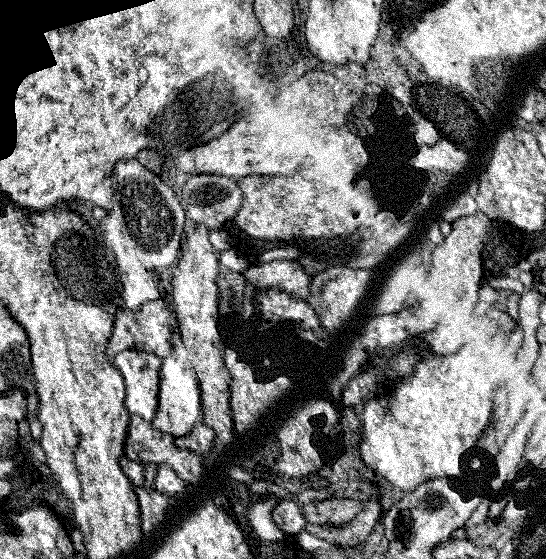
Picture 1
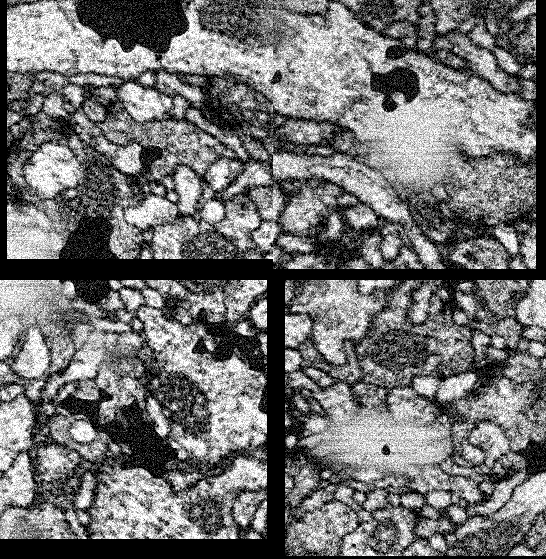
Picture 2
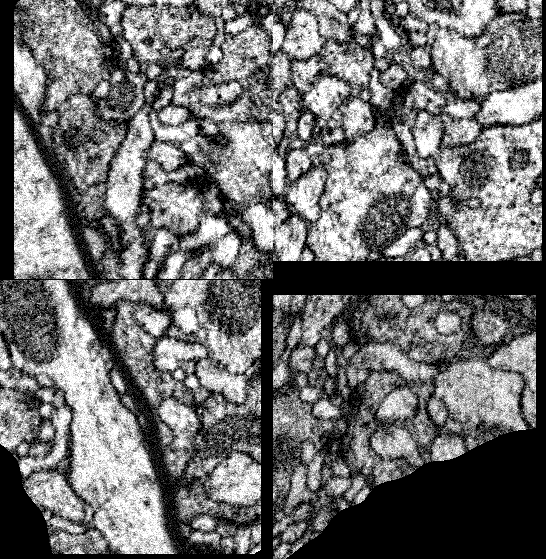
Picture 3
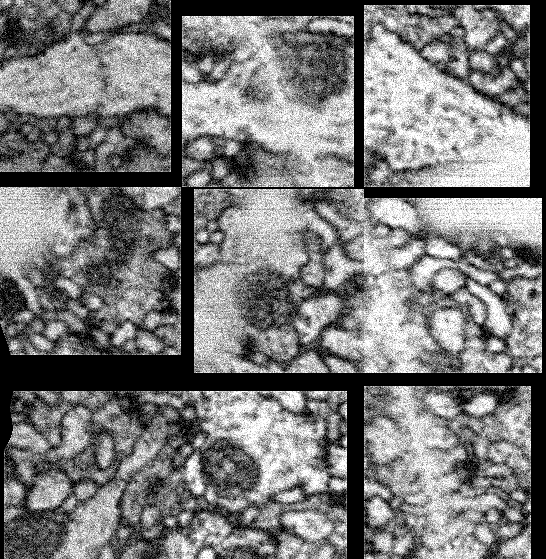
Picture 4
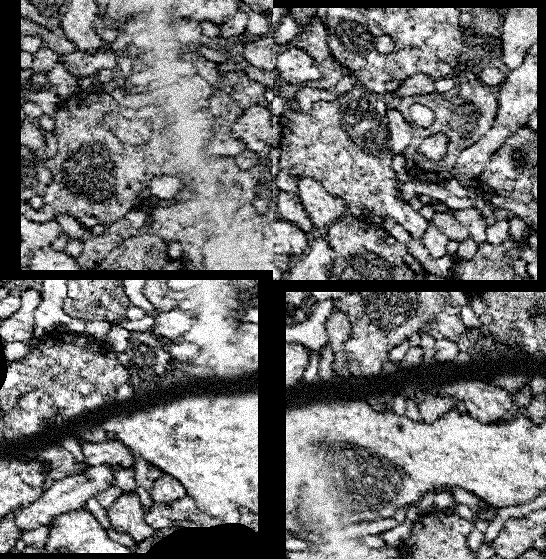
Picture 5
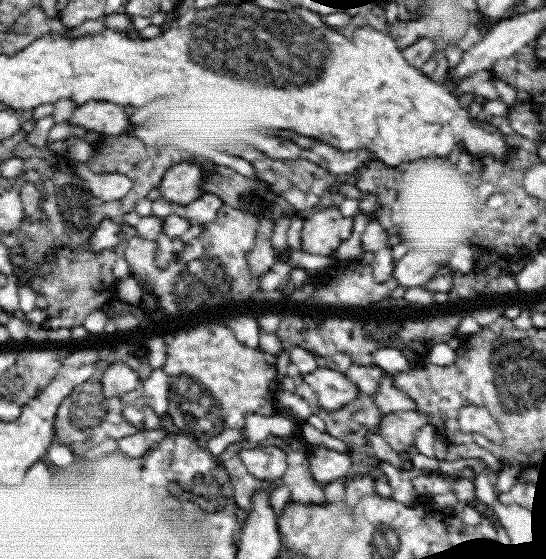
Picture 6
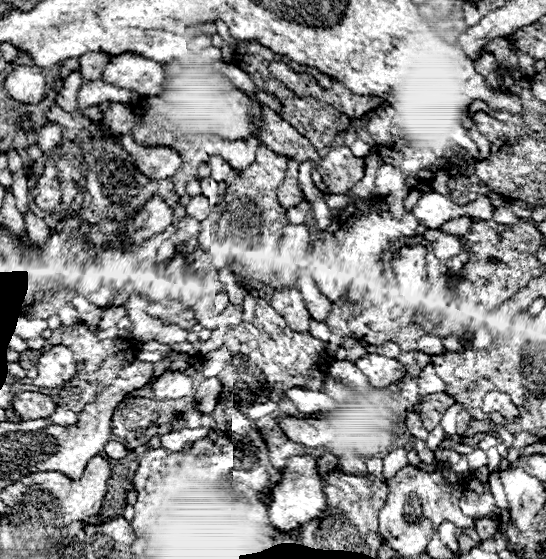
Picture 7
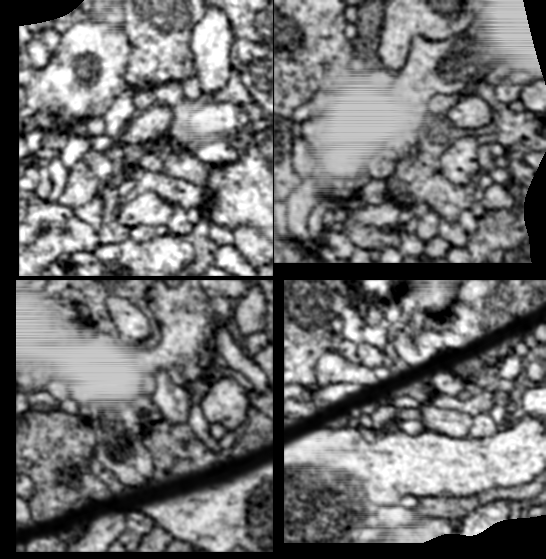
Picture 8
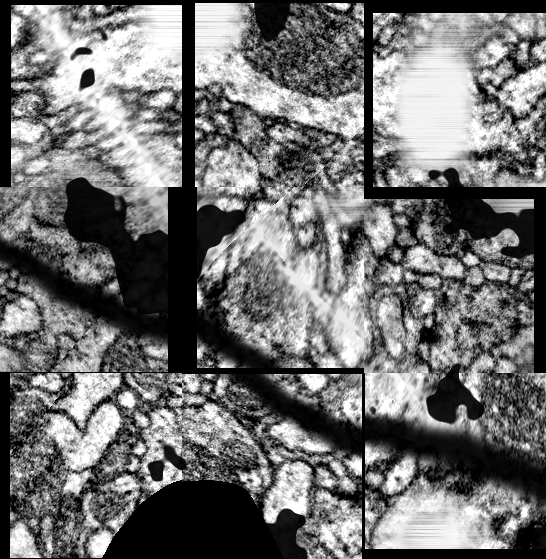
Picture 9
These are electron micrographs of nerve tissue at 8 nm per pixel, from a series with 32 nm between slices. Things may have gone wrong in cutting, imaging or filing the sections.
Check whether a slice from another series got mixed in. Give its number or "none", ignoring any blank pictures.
1

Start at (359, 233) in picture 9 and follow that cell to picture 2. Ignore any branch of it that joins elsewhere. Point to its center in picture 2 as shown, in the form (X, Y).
(329, 291)

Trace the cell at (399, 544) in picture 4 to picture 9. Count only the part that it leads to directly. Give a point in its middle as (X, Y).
(402, 473)

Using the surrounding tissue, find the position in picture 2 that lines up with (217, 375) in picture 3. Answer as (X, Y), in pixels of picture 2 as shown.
(158, 213)

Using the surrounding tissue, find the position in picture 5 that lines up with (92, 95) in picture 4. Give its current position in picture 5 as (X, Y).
(538, 438)

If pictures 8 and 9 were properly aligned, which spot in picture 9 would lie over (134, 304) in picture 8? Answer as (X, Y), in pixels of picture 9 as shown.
(383, 346)

